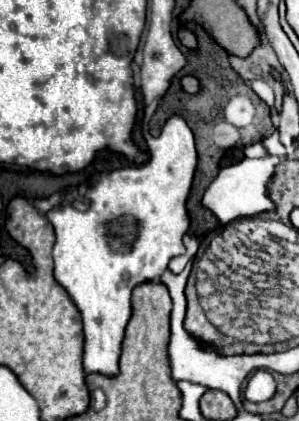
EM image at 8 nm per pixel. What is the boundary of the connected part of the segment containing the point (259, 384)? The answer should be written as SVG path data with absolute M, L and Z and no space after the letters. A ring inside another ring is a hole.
M258 370L254 376L248 380L248 386L244 390L244 398L250 402L264 402L270 400L276 394L276 382L270 372Z

